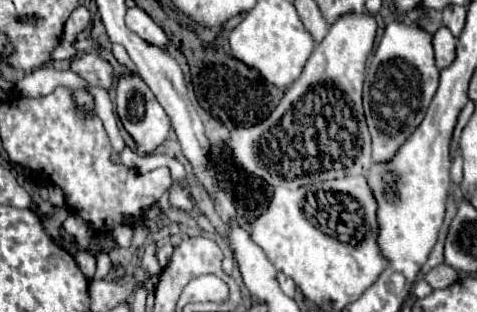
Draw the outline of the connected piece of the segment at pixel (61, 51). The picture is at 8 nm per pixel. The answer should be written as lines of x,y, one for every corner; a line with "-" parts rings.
61,41
61,43
55,47
55,51
53,51
53,61
69,61
69,59
73,59
75,55
77,55
77,51
73,49
73,45
67,43
67,41

